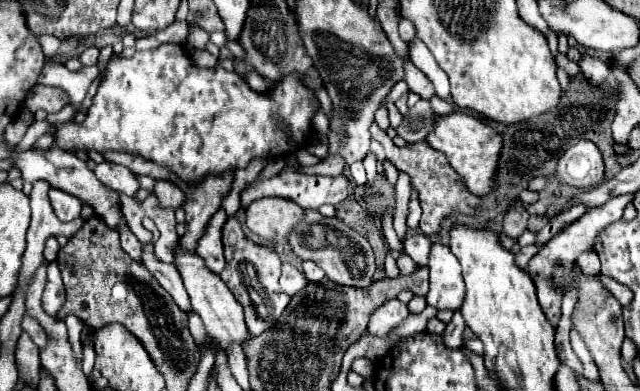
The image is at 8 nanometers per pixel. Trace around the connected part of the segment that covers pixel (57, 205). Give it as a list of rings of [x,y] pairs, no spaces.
[[[59,189],[49,191],[49,201],[53,203],[53,211],[61,221],[73,221],[79,217],[81,211],[81,201],[69,193],[63,193]]]

